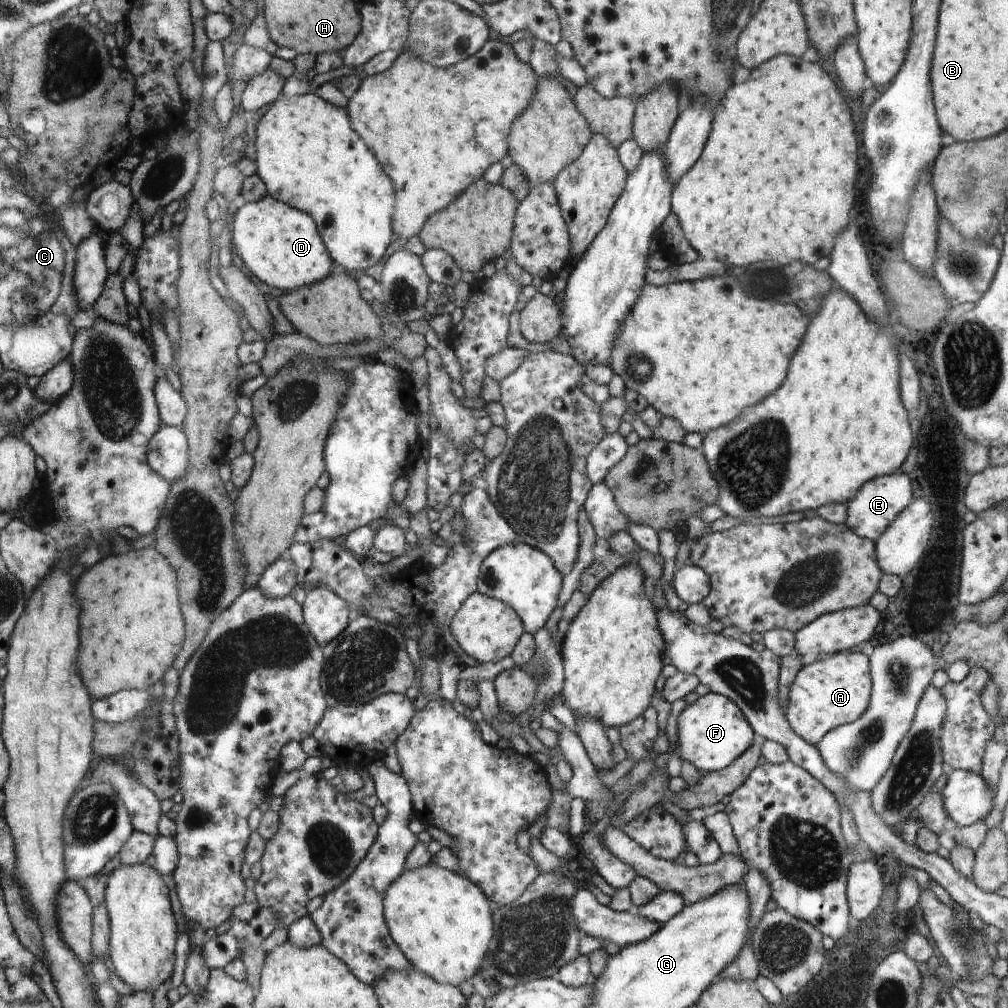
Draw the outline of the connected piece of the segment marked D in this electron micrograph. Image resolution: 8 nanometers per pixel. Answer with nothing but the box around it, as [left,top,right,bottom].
[228,195,332,292]

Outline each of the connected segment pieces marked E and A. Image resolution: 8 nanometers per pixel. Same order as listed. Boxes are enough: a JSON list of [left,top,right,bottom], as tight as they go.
[[846,474,912,542],[785,651,872,746]]

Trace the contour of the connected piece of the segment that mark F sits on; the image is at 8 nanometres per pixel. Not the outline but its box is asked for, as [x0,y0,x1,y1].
[678,692,754,772]

